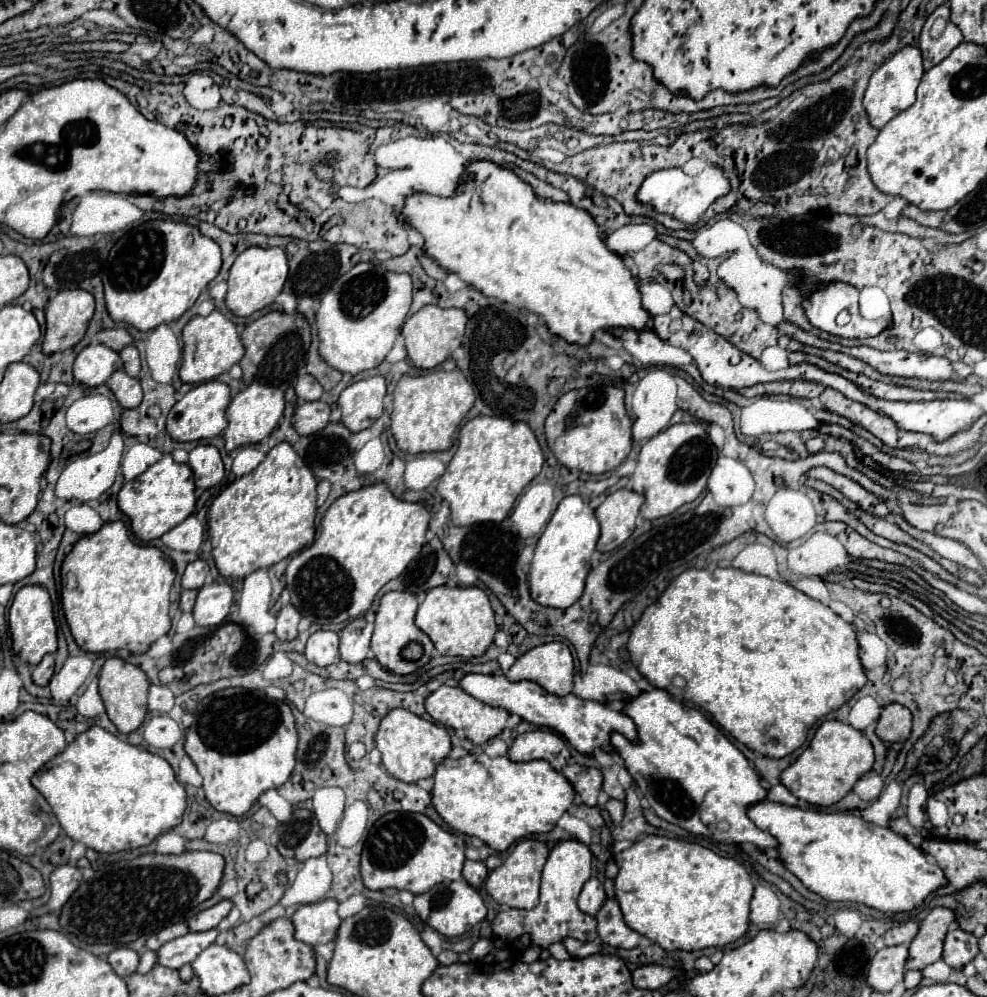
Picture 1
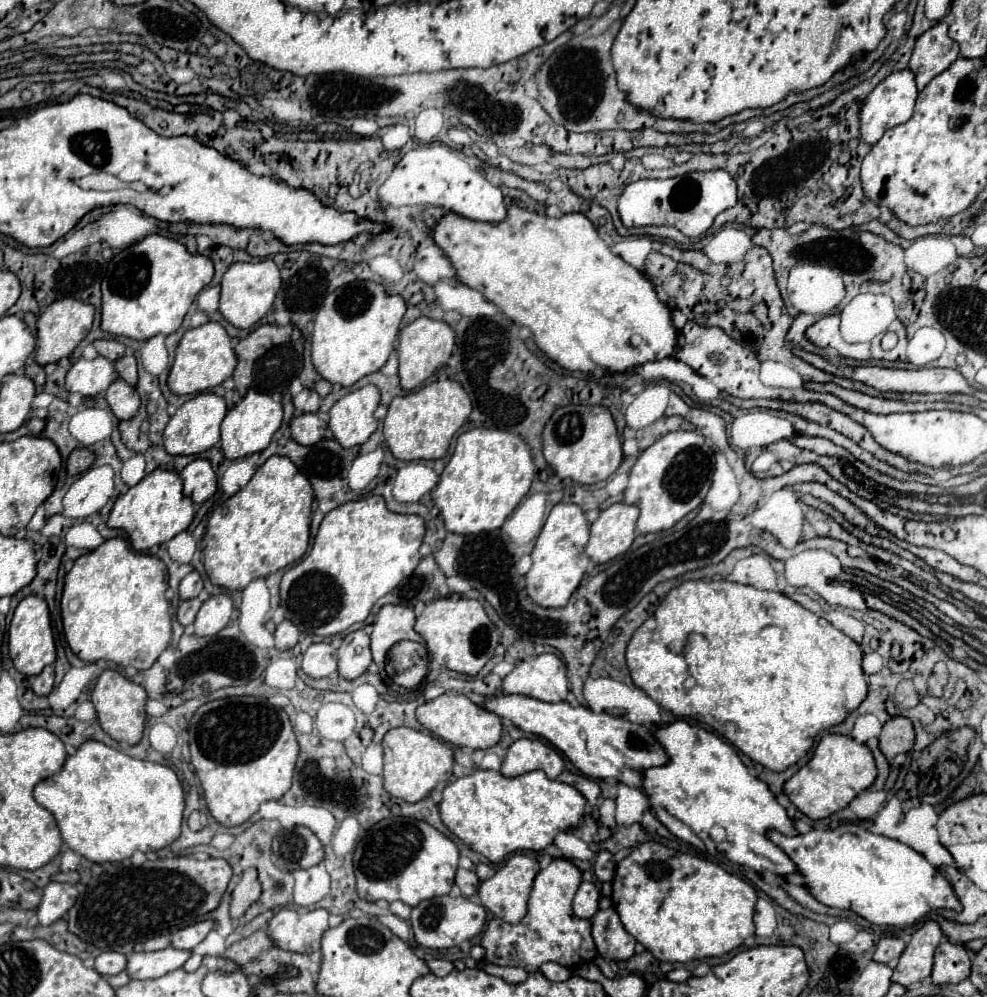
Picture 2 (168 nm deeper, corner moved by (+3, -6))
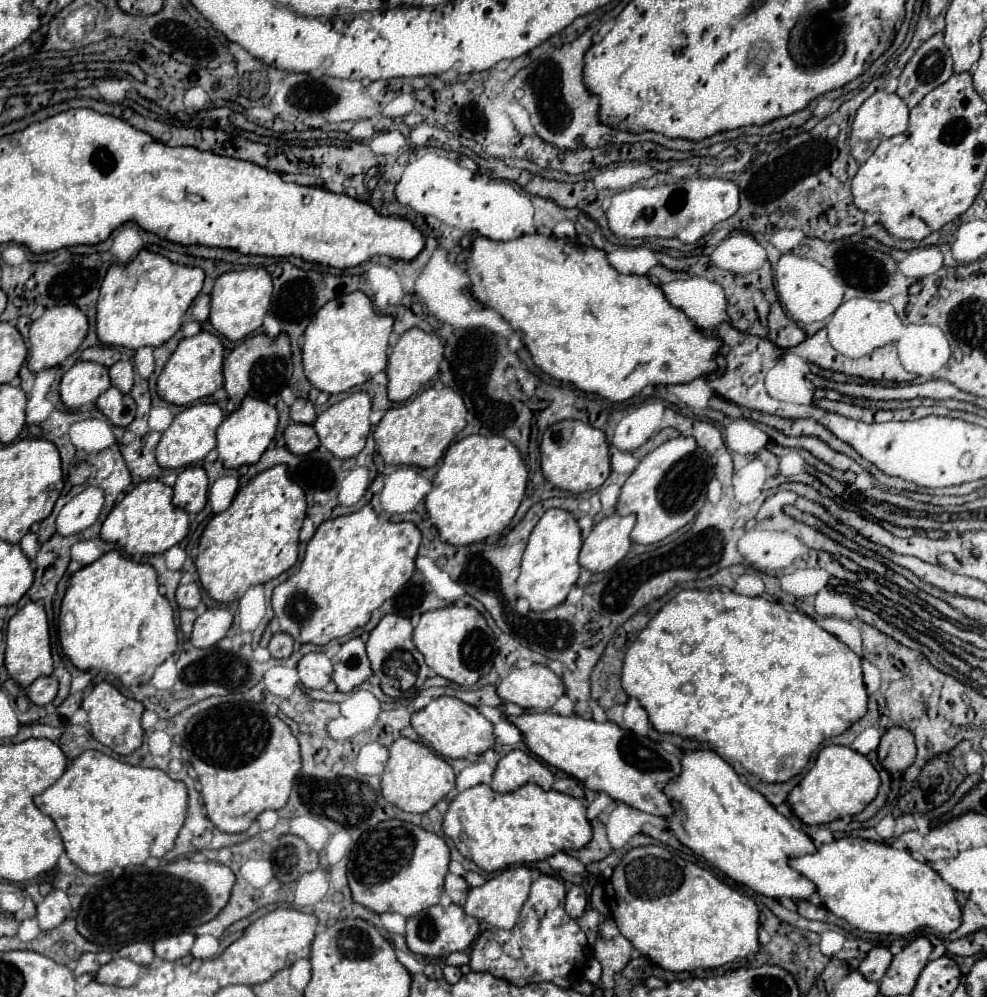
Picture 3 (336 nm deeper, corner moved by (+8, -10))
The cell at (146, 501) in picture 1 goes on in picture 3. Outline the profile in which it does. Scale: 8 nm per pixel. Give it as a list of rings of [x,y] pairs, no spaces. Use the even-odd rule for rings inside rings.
[[[154,479],[138,483],[126,497],[114,505],[102,523],[100,537],[118,543],[128,555],[136,553],[164,553],[180,543],[188,533],[188,513],[172,505],[172,487]]]

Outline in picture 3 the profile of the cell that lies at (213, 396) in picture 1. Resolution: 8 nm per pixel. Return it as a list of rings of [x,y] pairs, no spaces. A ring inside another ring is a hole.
[[[194,403],[180,411],[172,425],[162,433],[160,443],[156,447],[156,461],[166,469],[180,469],[190,463],[204,459],[216,447],[216,429],[222,423],[224,413],[216,403]]]

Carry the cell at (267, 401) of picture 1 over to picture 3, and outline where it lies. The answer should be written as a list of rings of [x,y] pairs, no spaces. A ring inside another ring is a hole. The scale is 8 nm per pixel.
[[[251,396],[244,397],[242,405],[234,413],[230,413],[216,431],[216,450],[218,459],[224,463],[224,467],[238,469],[240,465],[258,463],[262,453],[274,439],[278,419],[277,410],[272,405],[268,405],[266,401]]]

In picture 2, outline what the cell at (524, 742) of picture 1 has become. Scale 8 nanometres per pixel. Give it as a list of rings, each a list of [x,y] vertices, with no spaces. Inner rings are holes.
[[[523,737],[509,747],[501,765],[501,775],[519,777],[535,769],[545,771],[549,779],[557,779],[559,773],[563,771],[563,759],[547,743]]]

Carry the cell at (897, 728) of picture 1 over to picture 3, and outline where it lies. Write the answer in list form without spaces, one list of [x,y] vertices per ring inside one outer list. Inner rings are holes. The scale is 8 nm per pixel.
[[[890,727],[878,747],[880,765],[888,771],[902,771],[914,763],[916,747],[914,735],[906,727]]]

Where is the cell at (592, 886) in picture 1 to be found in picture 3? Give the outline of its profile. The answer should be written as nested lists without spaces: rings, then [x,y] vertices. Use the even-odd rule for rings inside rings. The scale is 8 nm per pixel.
[[[572,885],[566,893],[566,911],[572,919],[578,919],[586,907],[588,907],[588,897],[586,897],[586,891],[580,887],[580,885]]]

